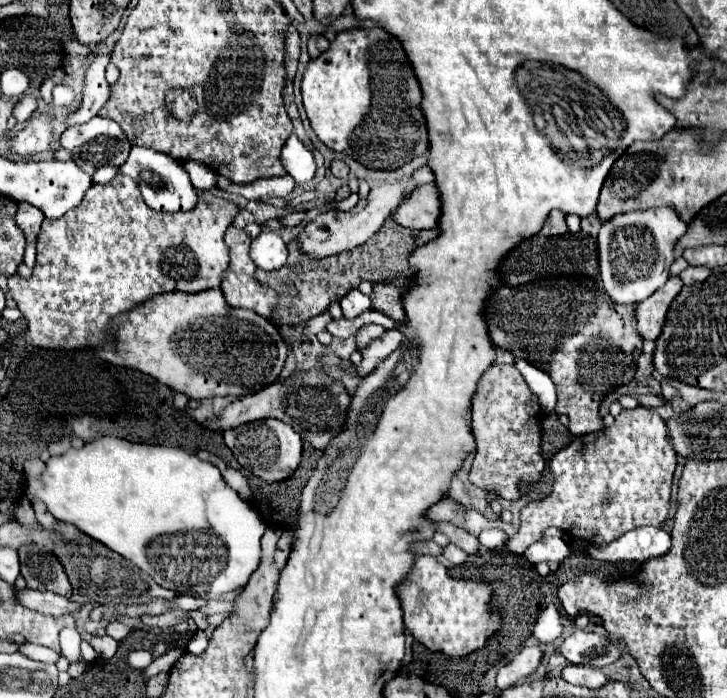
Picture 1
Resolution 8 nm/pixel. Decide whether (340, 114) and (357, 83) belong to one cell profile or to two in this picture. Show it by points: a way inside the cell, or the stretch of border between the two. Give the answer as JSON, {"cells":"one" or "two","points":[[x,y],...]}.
{"cells":"one","points":[[356,99]]}

